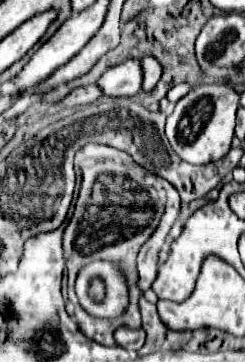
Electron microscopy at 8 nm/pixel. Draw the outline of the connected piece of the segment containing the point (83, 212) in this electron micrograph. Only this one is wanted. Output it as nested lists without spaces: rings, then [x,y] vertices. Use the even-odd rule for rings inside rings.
[[[125,155],[121,161],[109,161],[109,159],[87,159],[81,163],[83,183],[79,189],[79,197],[75,201],[75,211],[63,231],[63,249],[67,255],[67,271],[69,271],[69,301],[75,305],[75,319],[79,329],[93,341],[101,345],[113,345],[113,329],[121,325],[131,325],[129,315],[139,315],[139,297],[141,289],[129,283],[131,293],[131,305],[127,313],[119,319],[95,319],[87,311],[81,309],[77,295],[73,291],[73,281],[83,265],[97,259],[111,259],[121,261],[125,275],[131,279],[137,279],[137,253],[143,247],[143,243],[153,235],[157,229],[161,215],[165,211],[165,191],[159,183],[159,177],[151,171],[145,171],[139,167],[129,155]]]

